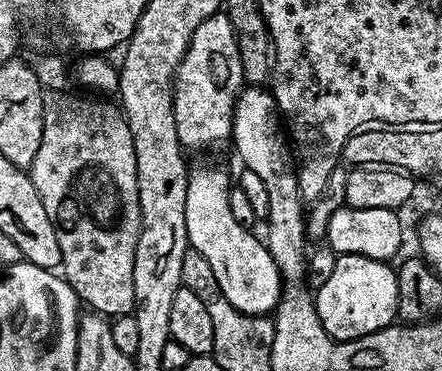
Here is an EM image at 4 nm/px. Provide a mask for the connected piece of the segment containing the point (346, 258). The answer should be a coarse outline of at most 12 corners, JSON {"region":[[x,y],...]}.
{"region":[[338,255],[315,292],[327,335],[354,340],[398,319],[388,263]]}

